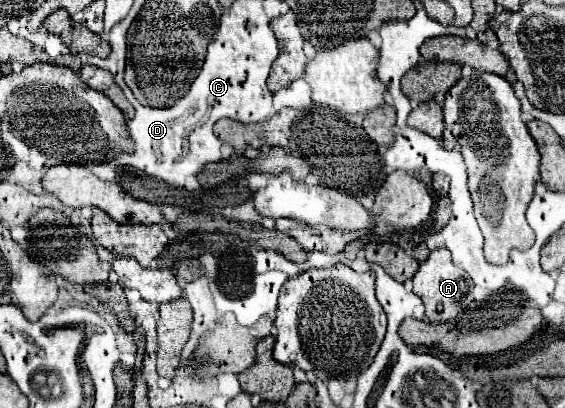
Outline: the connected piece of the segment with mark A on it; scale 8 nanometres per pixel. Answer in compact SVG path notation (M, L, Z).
M445 247L433 249L419 265L419 271L413 277L413 289L423 299L425 317L429 321L455 321L457 315L473 303L473 281L461 267L451 261L451 255Z

